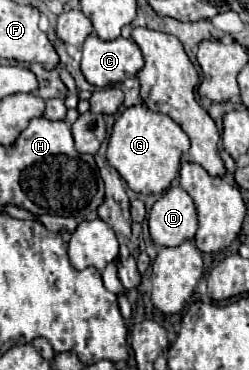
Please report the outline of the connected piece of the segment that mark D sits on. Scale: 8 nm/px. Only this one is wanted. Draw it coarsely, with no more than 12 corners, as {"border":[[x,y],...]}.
{"border":[[167,189],[149,213],[151,239],[161,247],[191,241],[193,199]]}

